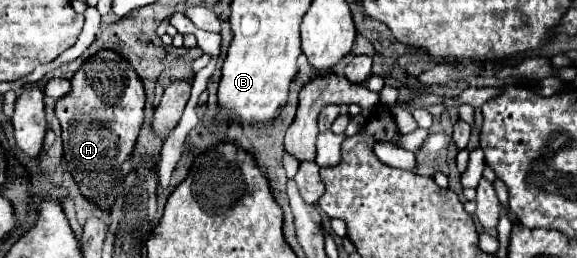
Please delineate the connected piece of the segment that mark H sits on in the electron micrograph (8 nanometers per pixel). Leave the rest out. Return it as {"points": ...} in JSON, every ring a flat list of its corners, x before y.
{"points":[[103,51,85,61,71,79,71,93,55,103,55,115,63,129,63,155,81,195,111,213,117,195,123,189,121,167,131,157,141,123,145,91,137,73,115,51]]}

